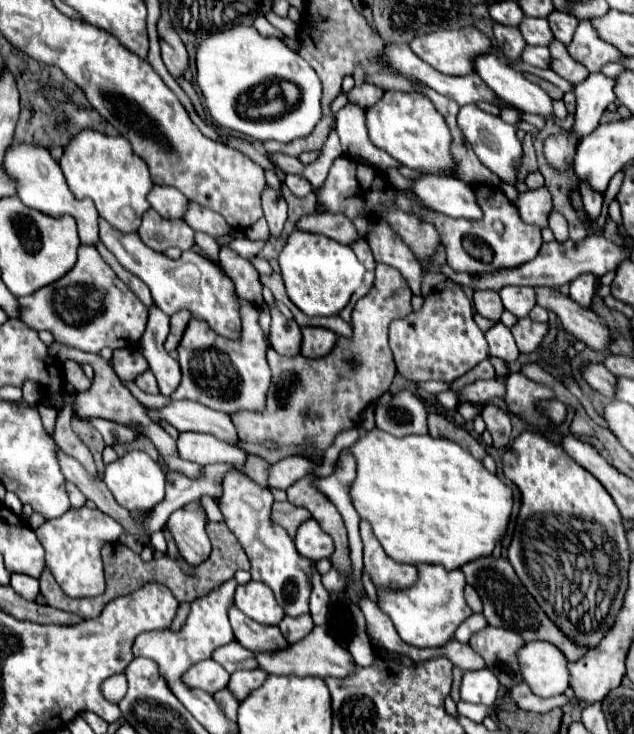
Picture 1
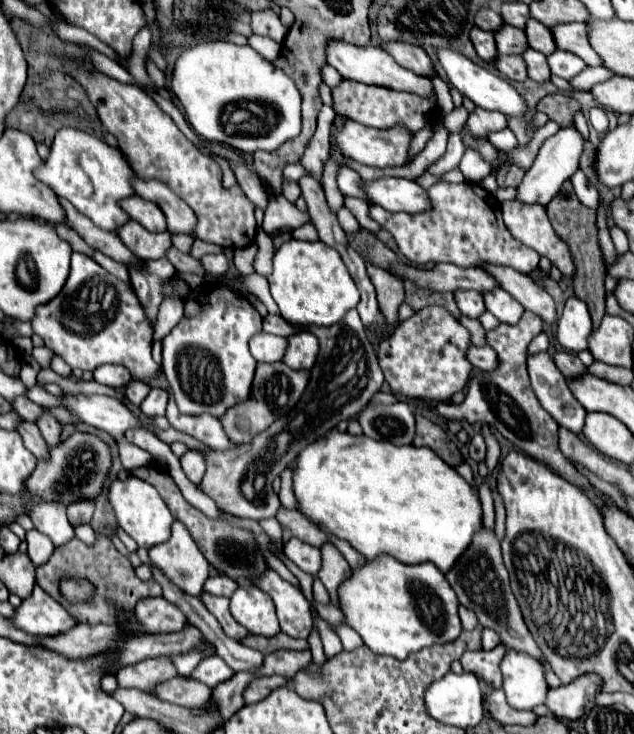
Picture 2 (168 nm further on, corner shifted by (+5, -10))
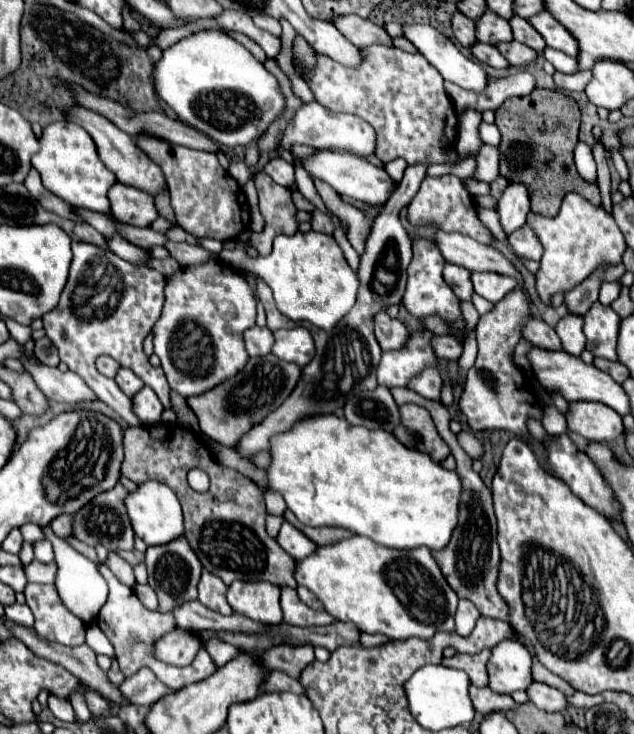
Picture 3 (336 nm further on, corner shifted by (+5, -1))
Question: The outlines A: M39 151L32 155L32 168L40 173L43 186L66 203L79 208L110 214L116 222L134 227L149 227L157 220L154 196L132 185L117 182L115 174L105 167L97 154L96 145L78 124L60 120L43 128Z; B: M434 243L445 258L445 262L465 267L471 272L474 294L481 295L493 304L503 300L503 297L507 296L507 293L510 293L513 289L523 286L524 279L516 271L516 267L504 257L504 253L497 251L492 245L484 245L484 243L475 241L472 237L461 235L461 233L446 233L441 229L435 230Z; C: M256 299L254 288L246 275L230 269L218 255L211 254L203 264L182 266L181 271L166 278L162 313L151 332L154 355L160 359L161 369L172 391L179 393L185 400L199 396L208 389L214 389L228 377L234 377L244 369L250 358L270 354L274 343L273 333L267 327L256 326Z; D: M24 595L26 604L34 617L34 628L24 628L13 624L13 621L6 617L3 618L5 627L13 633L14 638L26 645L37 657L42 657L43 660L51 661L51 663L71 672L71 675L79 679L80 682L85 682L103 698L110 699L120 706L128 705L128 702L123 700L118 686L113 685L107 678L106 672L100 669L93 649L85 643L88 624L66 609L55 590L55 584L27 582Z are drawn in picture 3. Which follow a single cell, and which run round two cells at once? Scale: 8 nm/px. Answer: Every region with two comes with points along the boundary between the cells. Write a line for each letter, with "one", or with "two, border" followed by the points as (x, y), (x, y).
A: two, border (116, 182), (106, 192), (110, 213)
B: two, border (471, 272), (476, 270), (507, 274), (515, 280), (518, 287)
C: two, border (255, 326), (250, 326), (242, 334), (244, 349), (249, 358)
D: two, border (34, 628), (35, 633), (40, 639), (58, 642), (66, 646), (84, 643)

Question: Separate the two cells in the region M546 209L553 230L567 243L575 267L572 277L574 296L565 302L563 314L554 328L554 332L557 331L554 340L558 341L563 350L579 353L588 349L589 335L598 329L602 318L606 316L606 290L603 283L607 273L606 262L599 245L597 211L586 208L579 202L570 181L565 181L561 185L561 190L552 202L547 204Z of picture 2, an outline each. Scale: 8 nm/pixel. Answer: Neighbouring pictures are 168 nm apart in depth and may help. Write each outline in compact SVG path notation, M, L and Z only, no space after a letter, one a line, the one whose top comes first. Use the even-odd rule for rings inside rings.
M565 181L561 185L561 190L552 202L547 204L546 209L553 230L567 243L575 267L574 276L572 277L574 297L583 300L587 305L592 320L592 331L595 331L598 329L602 318L606 316L606 290L603 283L607 276L606 262L599 245L597 211L586 208L579 202L570 181Z
M573 295L566 300L563 314L559 318L554 337L563 350L579 353L588 349L588 338L592 333L592 320L587 305Z

